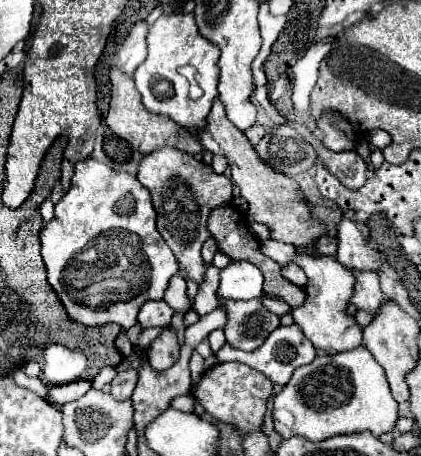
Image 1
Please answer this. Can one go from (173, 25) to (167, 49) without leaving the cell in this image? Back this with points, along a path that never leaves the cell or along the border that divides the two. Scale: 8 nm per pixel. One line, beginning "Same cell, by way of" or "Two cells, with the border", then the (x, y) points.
Same cell, by way of (171, 37)

